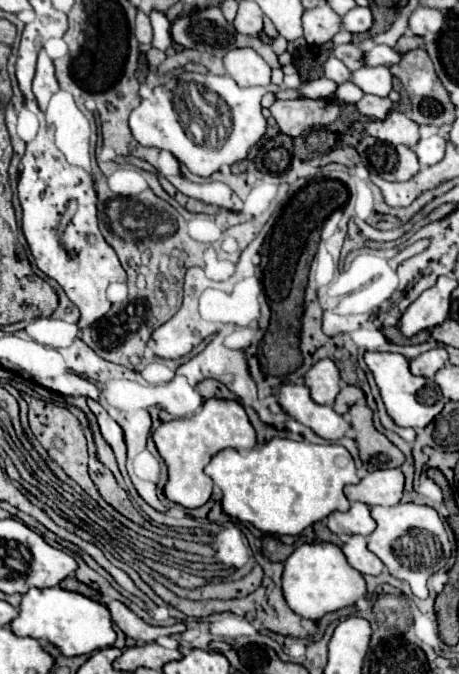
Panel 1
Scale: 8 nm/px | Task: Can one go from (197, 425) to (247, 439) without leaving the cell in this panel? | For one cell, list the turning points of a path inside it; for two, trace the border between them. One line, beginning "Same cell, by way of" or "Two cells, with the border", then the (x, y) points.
Same cell, by way of (222, 442)

